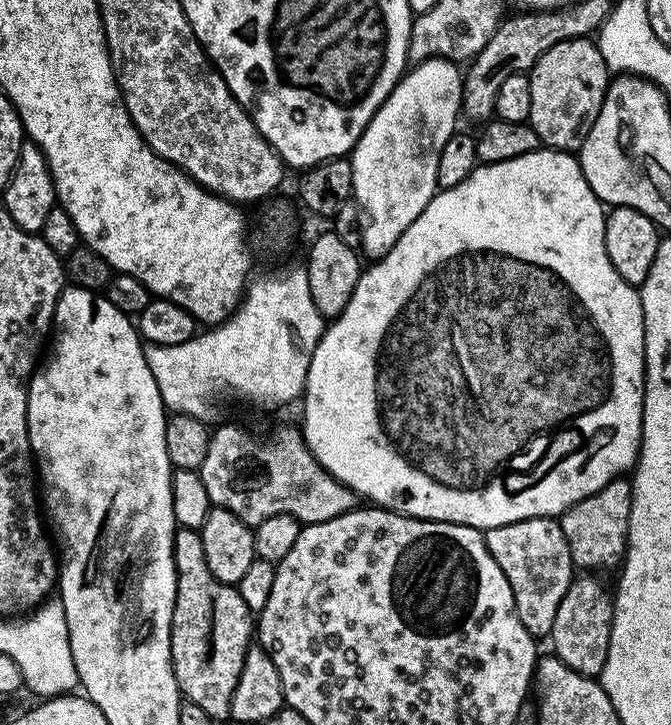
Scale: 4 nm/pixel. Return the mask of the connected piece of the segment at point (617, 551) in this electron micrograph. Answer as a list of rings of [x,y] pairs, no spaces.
[[[617,478],[598,494],[582,498],[574,507],[567,508],[559,517],[562,534],[570,546],[570,558],[573,565],[580,570],[600,570],[612,568],[621,563],[628,546],[628,523],[632,513],[632,481],[628,478]]]

